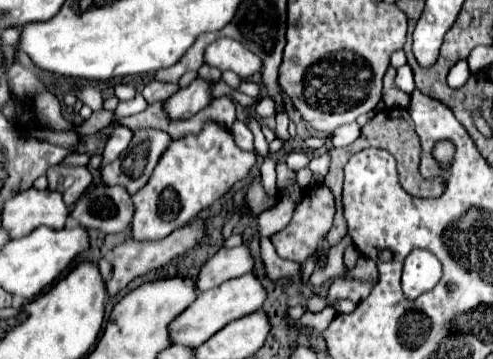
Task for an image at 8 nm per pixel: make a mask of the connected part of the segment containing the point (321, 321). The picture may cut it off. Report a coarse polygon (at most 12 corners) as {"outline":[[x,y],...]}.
{"outline":[[326,307],[300,319],[287,317],[287,327],[299,331],[310,325],[321,334],[335,318],[336,311]]}

